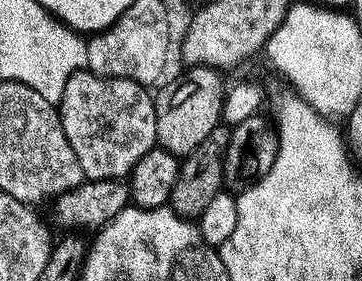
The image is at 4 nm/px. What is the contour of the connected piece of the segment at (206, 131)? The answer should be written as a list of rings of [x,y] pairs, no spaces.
[[[195,66],[185,71],[177,82],[170,83],[161,94],[155,95],[159,149],[168,150],[181,160],[202,148],[210,141],[214,130],[222,126],[226,95],[225,75],[221,71],[208,66]]]

